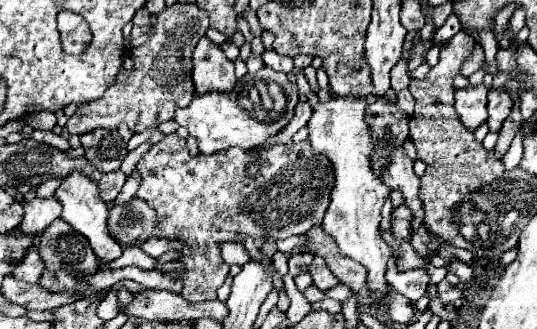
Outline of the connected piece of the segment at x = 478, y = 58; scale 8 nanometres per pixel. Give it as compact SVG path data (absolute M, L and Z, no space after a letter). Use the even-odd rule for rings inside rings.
M474 46L472 54L466 58L464 66L460 68L460 74L468 78L468 76L470 76L470 74L474 74L482 64L484 64L484 50L482 50L482 46Z

